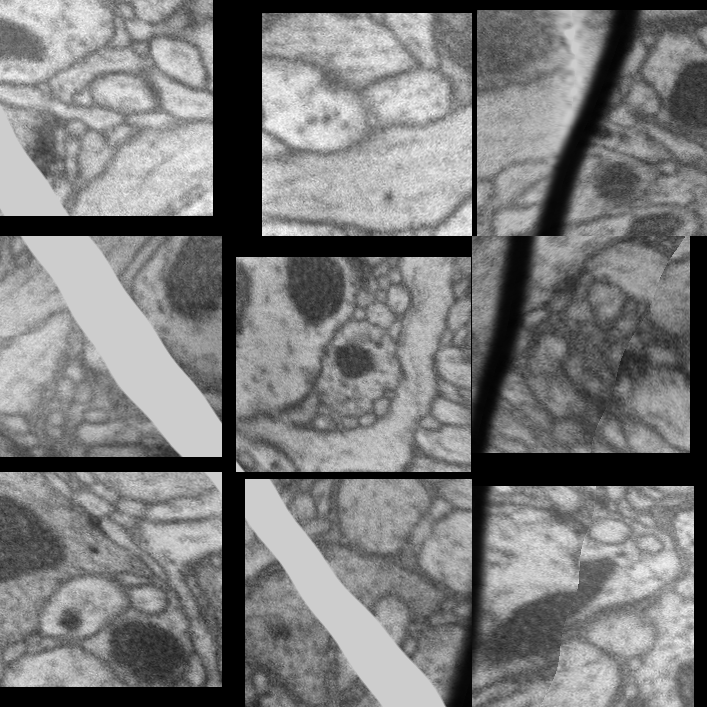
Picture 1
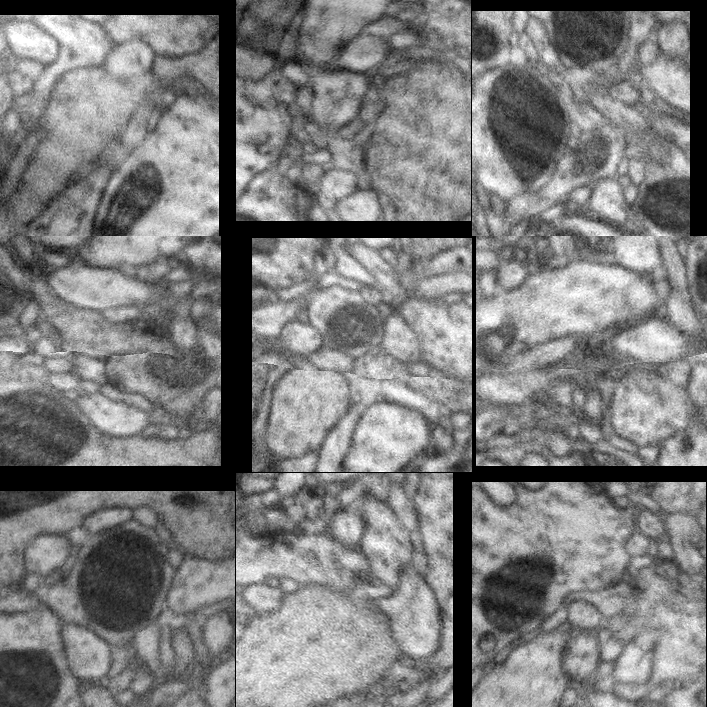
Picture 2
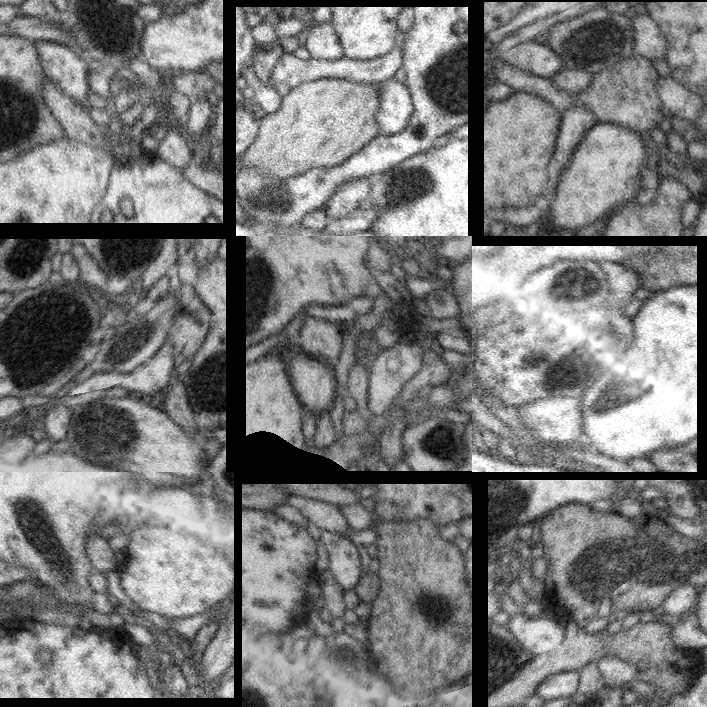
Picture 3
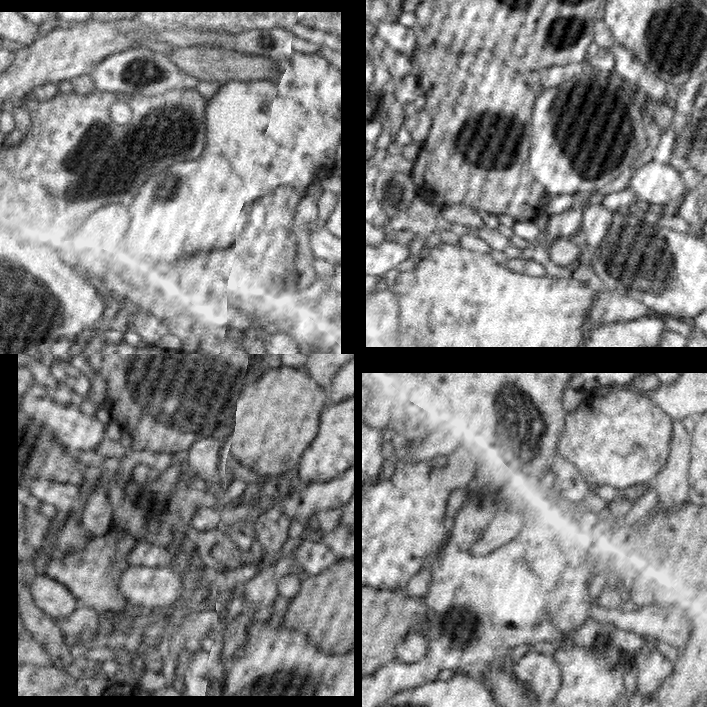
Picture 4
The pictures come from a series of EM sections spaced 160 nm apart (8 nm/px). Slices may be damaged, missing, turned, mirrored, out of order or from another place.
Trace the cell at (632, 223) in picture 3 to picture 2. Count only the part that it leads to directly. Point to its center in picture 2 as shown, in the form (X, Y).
(387, 546)

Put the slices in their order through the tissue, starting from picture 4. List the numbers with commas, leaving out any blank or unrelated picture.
4, 3, 2, 1

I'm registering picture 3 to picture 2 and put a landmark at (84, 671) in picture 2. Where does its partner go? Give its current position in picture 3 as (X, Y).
(77, 100)

